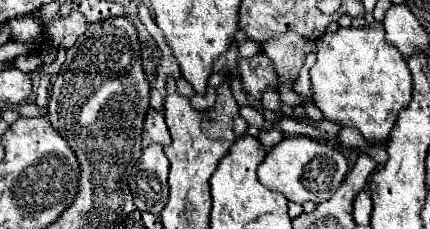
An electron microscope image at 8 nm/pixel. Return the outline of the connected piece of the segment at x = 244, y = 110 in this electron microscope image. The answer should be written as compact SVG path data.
M247 105L247 107L241 107L239 113L241 113L241 117L243 117L249 125L255 125L255 127L261 125L261 113L255 111L253 107L249 107L249 105Z

